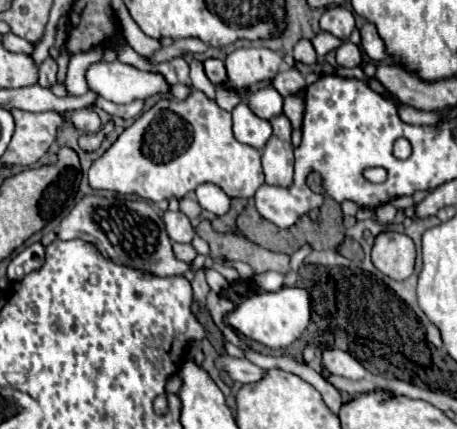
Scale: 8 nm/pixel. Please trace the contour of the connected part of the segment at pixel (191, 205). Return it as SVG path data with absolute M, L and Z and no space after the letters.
M184 197L184 199L180 201L180 211L182 211L186 217L190 217L190 219L198 219L200 213L202 213L198 201L192 201L192 199L188 199L188 197Z

